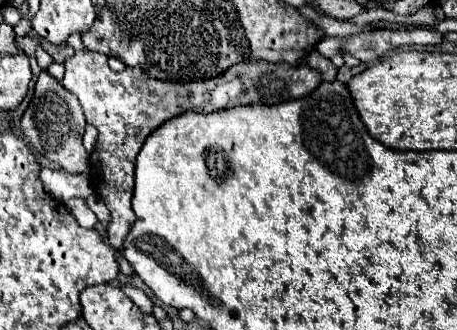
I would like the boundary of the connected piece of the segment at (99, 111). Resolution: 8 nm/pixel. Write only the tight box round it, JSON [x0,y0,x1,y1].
[63,51,321,251]

